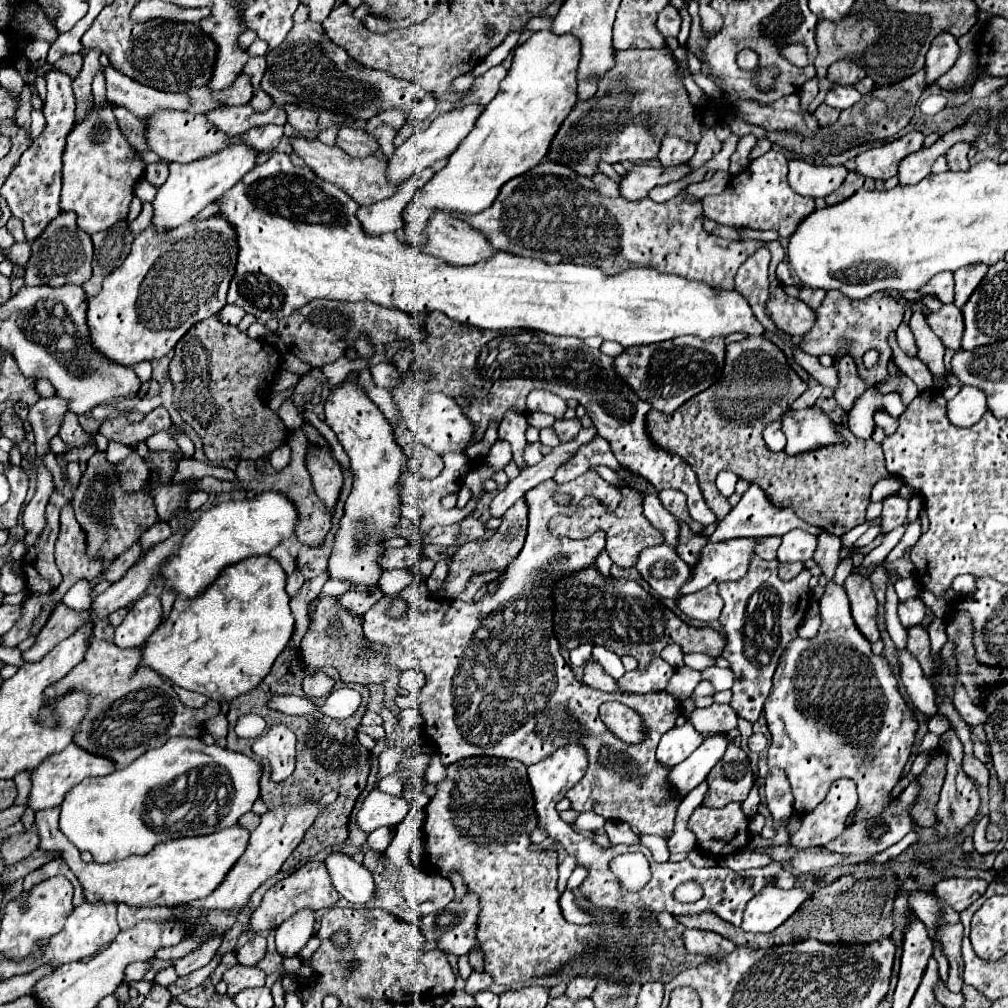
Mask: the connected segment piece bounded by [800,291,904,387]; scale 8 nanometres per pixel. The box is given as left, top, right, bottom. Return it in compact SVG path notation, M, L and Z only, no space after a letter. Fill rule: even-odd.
M828 291L822 305L816 309L816 323L814 327L802 337L800 349L808 355L836 355L836 353L850 353L854 357L854 363L858 367L860 379L866 383L866 387L876 387L888 379L888 359L890 359L890 345L888 335L892 329L898 329L904 317L904 307L890 295L878 293L870 295L862 301L848 299L840 291ZM868 349L880 351L880 361L874 369L866 369L862 365L862 357Z

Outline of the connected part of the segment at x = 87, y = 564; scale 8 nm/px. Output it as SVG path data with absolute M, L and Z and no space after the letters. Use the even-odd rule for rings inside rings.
M66 505L60 511L60 535L58 535L58 541L56 541L56 563L58 563L58 569L60 569L64 581L54 591L52 605L42 609L42 615L32 629L32 635L36 635L40 631L40 627L46 623L54 603L64 597L70 583L74 583L78 579L94 579L102 573L102 561L92 561L92 559L86 557L84 539L86 539L84 531L78 527L78 521L74 519L72 507Z

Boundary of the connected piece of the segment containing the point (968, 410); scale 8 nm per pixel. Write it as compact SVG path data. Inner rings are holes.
M962 387L960 393L948 401L948 419L958 427L974 425L988 411L986 393L978 387Z

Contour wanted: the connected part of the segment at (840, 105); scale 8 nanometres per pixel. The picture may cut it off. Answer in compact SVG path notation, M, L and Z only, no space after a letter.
M832 85L832 89L826 93L826 101L824 103L842 111L842 109L848 109L854 103L858 103L860 97L862 95L854 87L838 87L838 85Z

